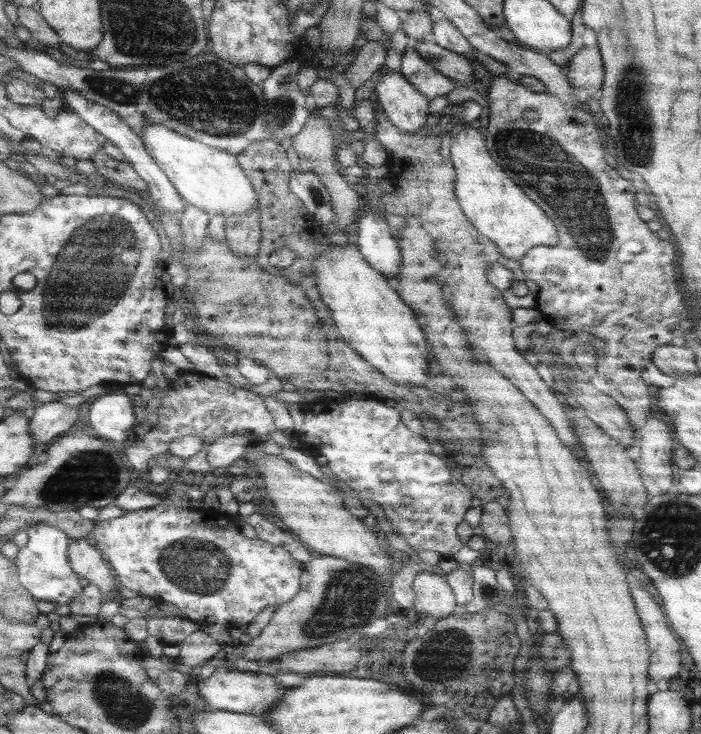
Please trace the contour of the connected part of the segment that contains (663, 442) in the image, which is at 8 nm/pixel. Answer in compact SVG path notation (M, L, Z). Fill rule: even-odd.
M649 416L636 429L640 442L640 459L638 460L638 468L646 474L650 474L650 478L656 480L656 484L660 486L662 492L668 492L672 488L672 482L676 482L672 476L672 448L674 448L674 440L672 440L672 430L666 422L652 418Z

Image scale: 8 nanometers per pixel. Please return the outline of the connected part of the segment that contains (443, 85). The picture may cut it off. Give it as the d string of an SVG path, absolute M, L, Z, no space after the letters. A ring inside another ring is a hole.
M407 47L401 58L399 70L428 100L448 94L457 84L433 66L430 66L414 49Z

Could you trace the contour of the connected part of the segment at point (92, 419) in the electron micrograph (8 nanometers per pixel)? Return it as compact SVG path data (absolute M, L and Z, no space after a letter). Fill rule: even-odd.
M122 390L95 397L88 407L89 430L112 442L132 440L138 425L132 408L129 395Z

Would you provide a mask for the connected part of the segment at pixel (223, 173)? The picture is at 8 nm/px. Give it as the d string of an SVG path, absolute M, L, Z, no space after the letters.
M149 124L143 130L142 138L149 155L161 166L168 179L176 188L179 196L188 204L204 210L207 214L222 216L246 215L259 207L258 196L246 173L240 168L237 156L222 152L217 148L206 146L190 140L186 135L180 136L163 124Z

